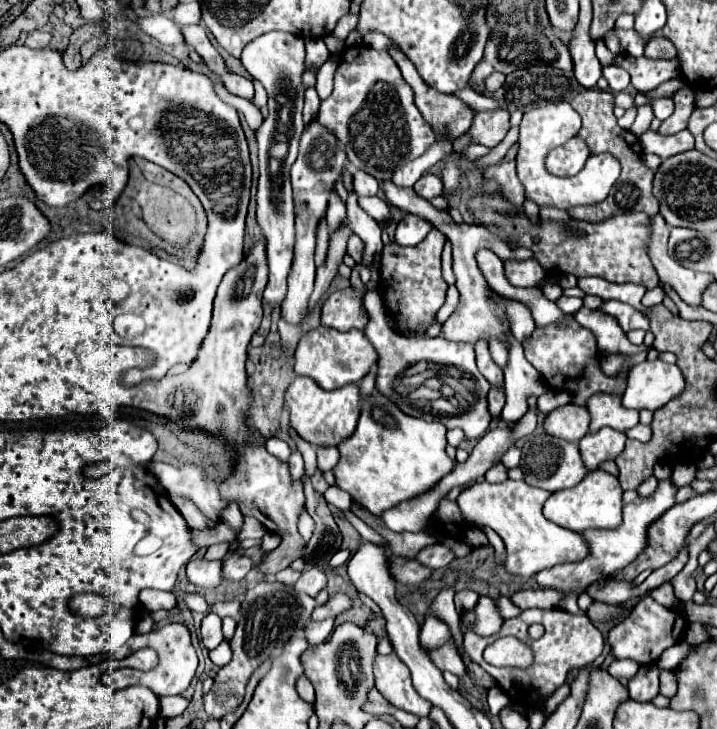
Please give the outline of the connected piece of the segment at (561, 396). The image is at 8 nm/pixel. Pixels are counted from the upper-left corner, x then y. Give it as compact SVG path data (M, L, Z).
M549 389L547 393L543 393L539 399L537 399L537 407L539 407L539 411L541 413L551 413L553 409L557 409L557 407L561 407L561 405L567 405L571 401L571 397L569 397L569 393L557 393L557 391L553 391L553 389Z

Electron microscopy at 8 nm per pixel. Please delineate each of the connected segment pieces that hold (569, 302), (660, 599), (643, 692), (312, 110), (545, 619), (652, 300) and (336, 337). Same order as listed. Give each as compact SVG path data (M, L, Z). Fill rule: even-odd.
M559 297L557 301L557 307L563 311L563 313L567 313L567 315L573 315L581 305L583 305L583 299L577 299L577 297Z
M663 583L661 587L649 591L649 595L651 595L657 603L663 603L665 607L675 607L675 605L677 605L677 597L673 595L671 583Z
M655 665L639 667L639 673L629 679L629 697L633 701L651 701L659 693L659 671Z
M309 87L309 89L305 91L305 109L303 109L303 121L305 121L307 125L317 117L319 103L321 103L321 99L319 99L315 87Z
M527 609L523 611L519 617L507 619L503 623L503 629L491 637L479 637L475 633L465 633L465 653L471 657L471 661L479 663L483 669L487 669L487 673L497 681L497 685L509 695L511 701L519 701L525 707L535 707L537 703L541 703L543 699L547 699L557 687L561 687L567 679L567 673L571 669L581 669L587 667L589 663L593 663L603 651L603 635L601 631L589 621L587 615L571 615L567 611L561 609ZM531 623L541 623L545 627L545 635L541 639L531 639L527 635L527 627ZM501 637L519 637L523 643L531 645L535 651L535 661L531 667L527 669L507 669L507 667L493 667L483 659L483 651L487 645L491 645L495 639Z
M655 287L655 289L647 290L645 297L642 299L642 304L646 307L652 307L663 301L663 289L661 287Z
M317 327L307 331L301 341L295 347L295 373L311 377L319 387L325 391L333 391L337 387L343 387L347 383L359 383L371 367L377 363L377 351L369 343L363 331L351 329L351 331L335 331L327 327Z

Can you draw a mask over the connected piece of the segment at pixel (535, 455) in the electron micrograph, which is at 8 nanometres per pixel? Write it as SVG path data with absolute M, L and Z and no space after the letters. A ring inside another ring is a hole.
M545 433L525 437L525 443L521 447L521 465L519 467L525 475L527 485L541 487L541 489L547 489L551 493L567 489L567 487L575 487L587 475L587 469L581 461L577 445L567 443L563 439L557 439L557 437L549 437Z

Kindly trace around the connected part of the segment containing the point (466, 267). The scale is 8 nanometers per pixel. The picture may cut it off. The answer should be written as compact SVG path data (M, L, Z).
M385 179L379 181L379 187L383 189L387 201L407 213L413 213L417 217L423 217L425 221L431 221L433 227L437 227L453 245L453 273L455 273L455 287L459 289L459 307L455 309L455 313L445 321L443 325L443 337L449 341L467 341L467 343L475 343L479 339L489 339L489 337L497 337L501 343L505 343L505 331L509 329L507 323L507 315L505 315L505 297L501 299L499 305L493 305L489 301L489 285L485 281L485 277L481 275L477 261L475 261L475 253L483 247L493 251L502 261L507 259L525 260L533 257L531 250L519 247L510 249L510 247L502 242L499 237L492 234L488 229L483 229L483 225L473 225L473 223L455 223L451 219L449 213L443 213L443 209L433 207L429 201L421 199L419 195L415 195L415 191L409 189L401 189L399 185L395 187L393 181Z

